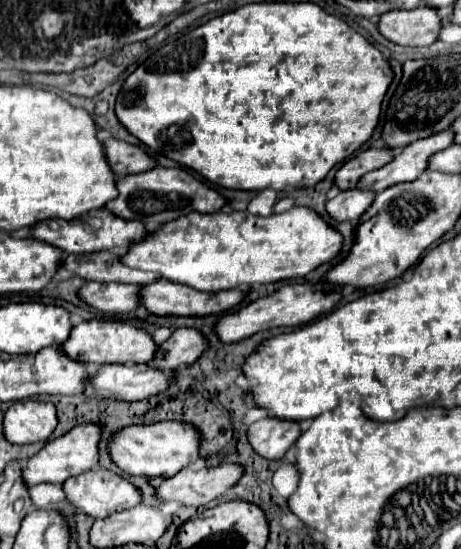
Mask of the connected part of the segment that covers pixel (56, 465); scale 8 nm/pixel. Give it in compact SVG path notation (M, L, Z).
M78 423L66 435L46 443L34 457L28 459L24 467L24 481L28 487L36 483L64 483L68 477L80 475L98 465L100 459L100 441L102 441L102 423Z

